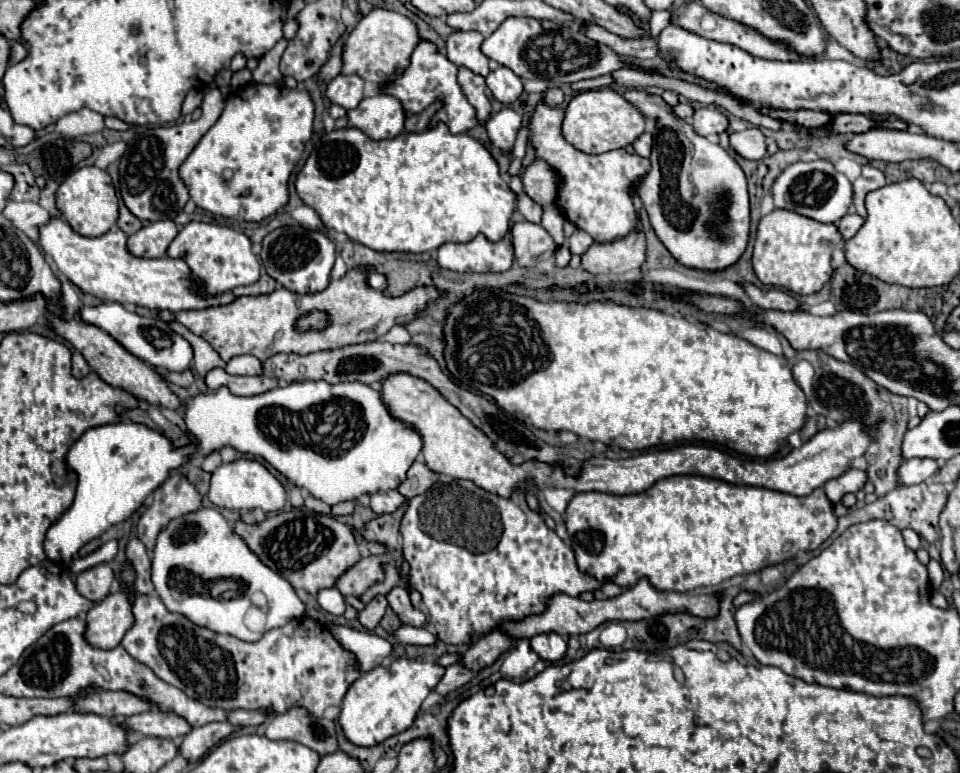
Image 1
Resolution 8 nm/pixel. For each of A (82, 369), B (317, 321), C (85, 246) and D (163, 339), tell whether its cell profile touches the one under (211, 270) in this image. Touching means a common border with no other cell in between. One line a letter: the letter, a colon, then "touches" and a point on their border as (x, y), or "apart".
A: apart
B: apart
C: touches (197, 277)
D: apart

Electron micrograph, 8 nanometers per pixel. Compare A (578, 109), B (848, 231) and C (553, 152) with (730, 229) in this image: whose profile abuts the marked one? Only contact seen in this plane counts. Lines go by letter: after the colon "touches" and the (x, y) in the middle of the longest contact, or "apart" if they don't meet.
A: touches (634, 107)
B: apart
C: touches (644, 176)

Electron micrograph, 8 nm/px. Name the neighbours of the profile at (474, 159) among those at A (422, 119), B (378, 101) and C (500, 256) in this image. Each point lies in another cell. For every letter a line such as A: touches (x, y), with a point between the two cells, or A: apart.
A: touches (417, 131)
B: touches (371, 137)
C: touches (472, 239)

